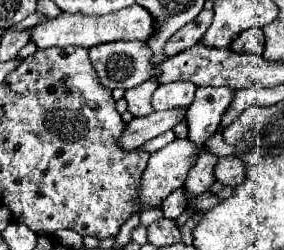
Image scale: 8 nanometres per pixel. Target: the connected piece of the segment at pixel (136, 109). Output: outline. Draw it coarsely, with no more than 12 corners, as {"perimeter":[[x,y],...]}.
{"perimeter":[[156,80],[126,90],[128,112],[148,116]]}

